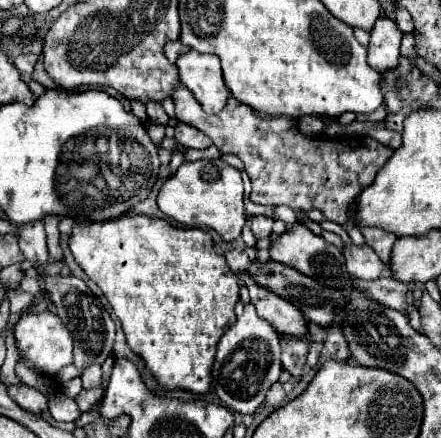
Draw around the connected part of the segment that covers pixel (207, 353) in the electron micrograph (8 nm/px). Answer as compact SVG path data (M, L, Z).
M126 214L126 216L120 216L120 218L114 218L114 220L106 220L106 222L94 222L92 226L88 228L74 228L72 236L70 236L70 250L74 254L74 260L80 264L80 268L88 274L88 278L92 282L98 284L98 288L102 290L102 294L108 298L108 302L112 304L114 308L114 314L118 316L120 324L122 324L122 330L126 334L126 340L128 340L128 346L132 348L134 354L138 354L144 364L146 364L146 370L154 376L156 384L164 390L188 390L196 396L202 396L202 394L208 394L210 390L210 384L212 384L212 364L214 364L214 358L216 358L216 346L222 338L222 334L232 326L236 324L236 314L234 314L234 306L238 302L238 280L234 276L234 272L228 268L224 256L218 256L214 252L214 242L212 242L212 236L206 232L206 230L200 230L200 228L190 228L190 230L184 230L184 228L176 228L172 226L170 222L162 220L162 218L150 218L150 216L138 216L138 214Z

